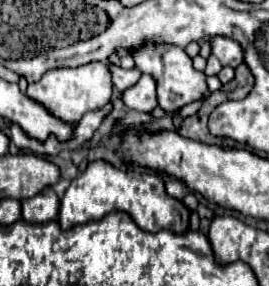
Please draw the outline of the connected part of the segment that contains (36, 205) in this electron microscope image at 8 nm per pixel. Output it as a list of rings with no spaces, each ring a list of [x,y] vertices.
[[[47,187],[39,195],[21,201],[23,205],[23,219],[27,223],[47,223],[53,221],[59,213],[59,197],[57,193]]]

